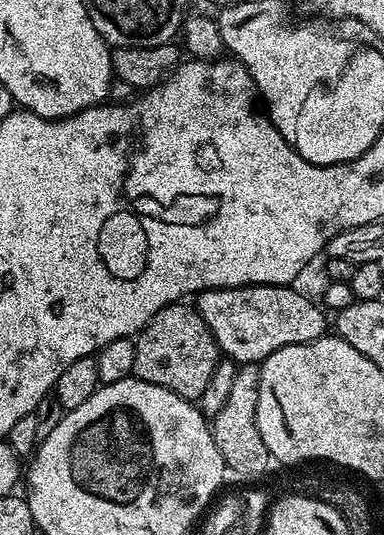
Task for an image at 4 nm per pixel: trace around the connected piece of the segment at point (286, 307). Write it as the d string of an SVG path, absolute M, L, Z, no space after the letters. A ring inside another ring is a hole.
M241 285L237 289L207 289L196 294L195 308L226 358L236 363L260 363L283 347L326 336L322 306L293 288L297 287Z

